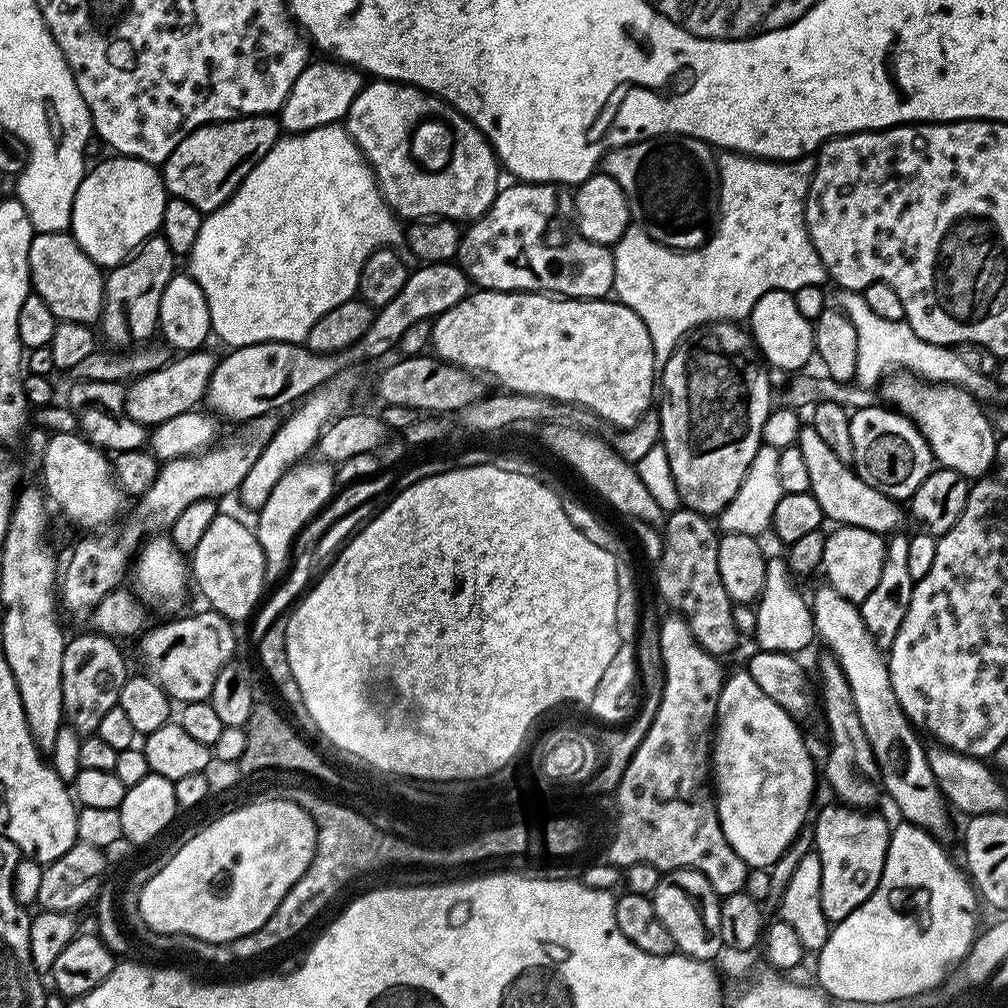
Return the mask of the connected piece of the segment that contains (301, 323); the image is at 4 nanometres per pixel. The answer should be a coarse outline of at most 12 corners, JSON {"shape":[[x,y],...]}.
{"shape":[[343,123],[281,135],[186,272],[229,349],[413,259]]}

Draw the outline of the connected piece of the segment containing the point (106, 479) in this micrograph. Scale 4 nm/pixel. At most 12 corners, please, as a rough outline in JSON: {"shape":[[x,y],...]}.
{"shape":[[54,432],[43,491],[70,523],[108,523],[126,493],[107,451]]}

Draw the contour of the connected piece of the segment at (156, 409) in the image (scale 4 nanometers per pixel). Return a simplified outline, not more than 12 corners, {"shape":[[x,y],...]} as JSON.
{"shape":[[177,355],[127,385],[123,415],[155,426],[204,400],[217,357]]}

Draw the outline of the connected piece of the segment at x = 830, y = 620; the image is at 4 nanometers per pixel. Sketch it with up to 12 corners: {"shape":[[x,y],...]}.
{"shape":[[811,593],[816,635],[836,657],[909,824],[944,838],[949,805],[859,607]]}

